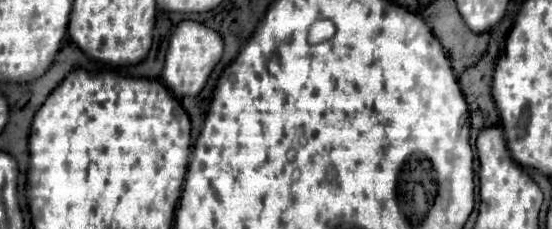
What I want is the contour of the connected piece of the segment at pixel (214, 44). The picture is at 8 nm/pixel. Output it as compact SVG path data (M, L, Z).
M182 21L182 23L178 23L178 27L174 29L174 33L170 37L170 43L166 49L162 81L176 97L198 95L202 91L202 87L206 85L212 69L220 61L220 57L222 57L222 37L214 29L210 29L198 21Z

